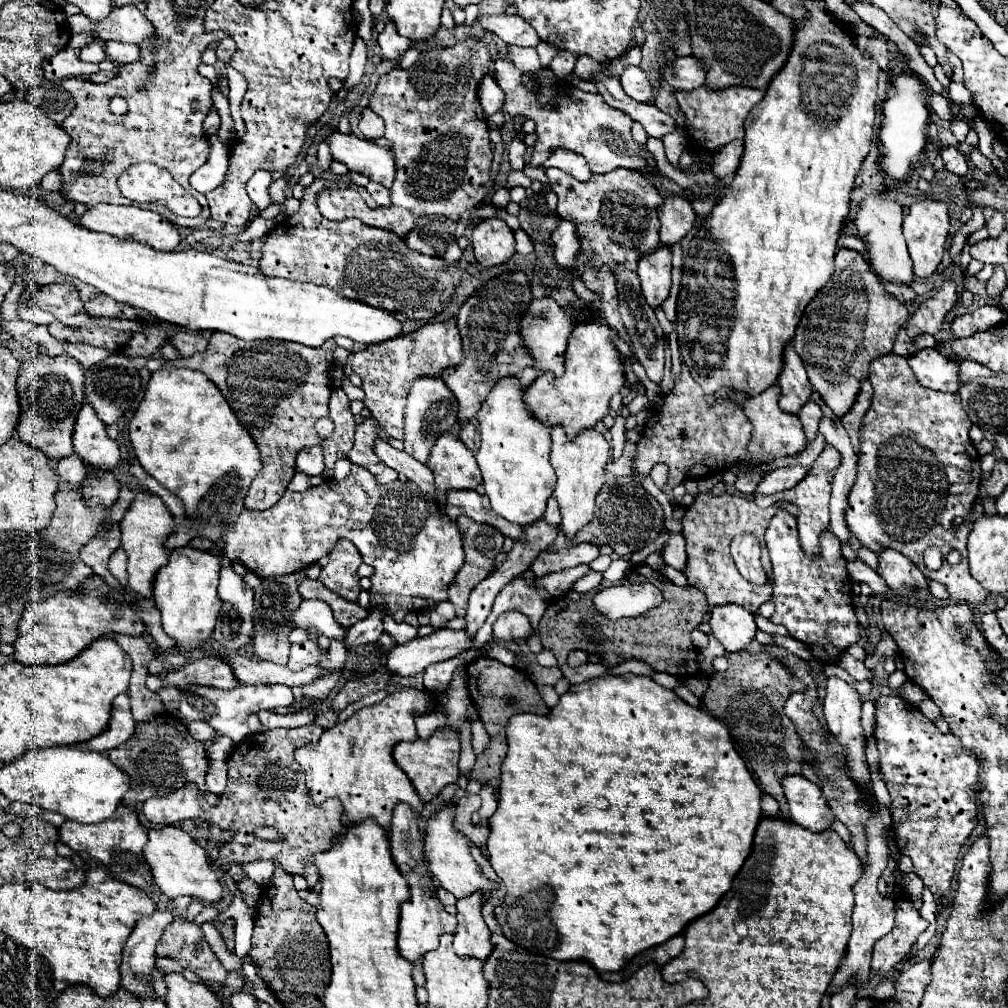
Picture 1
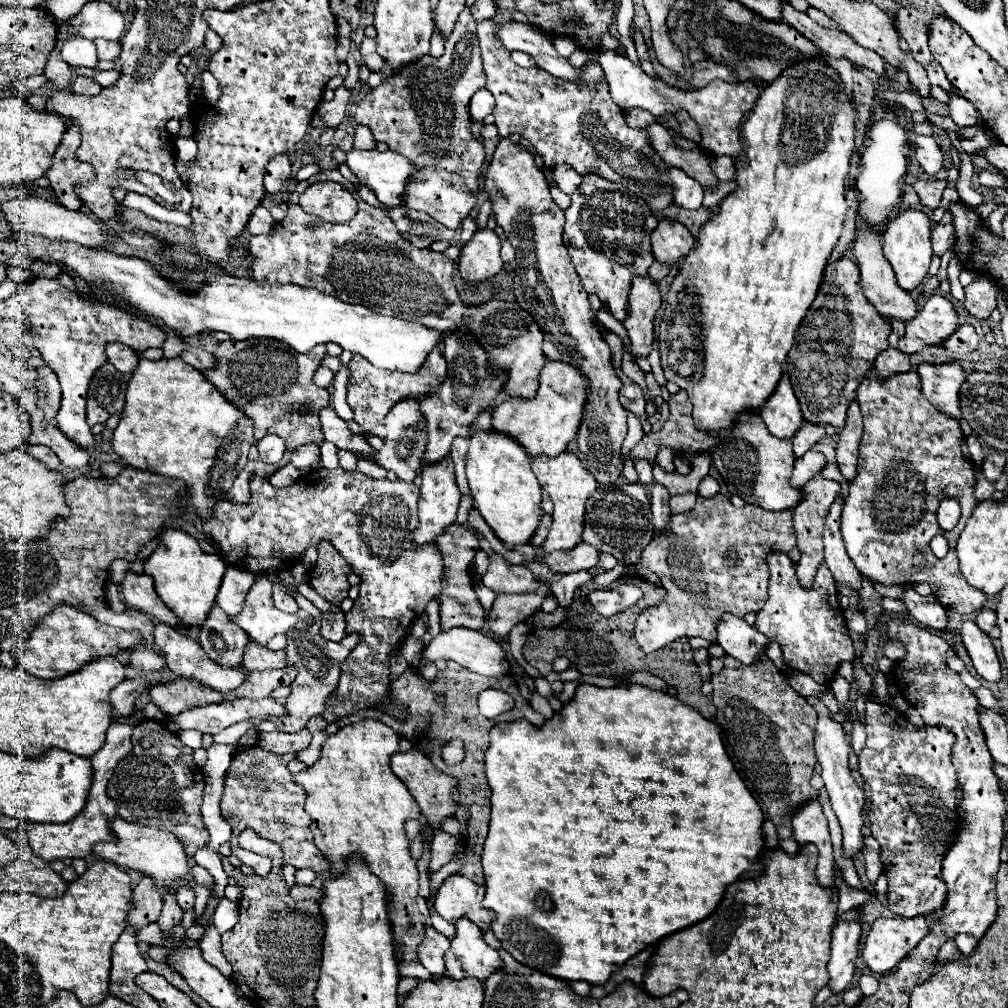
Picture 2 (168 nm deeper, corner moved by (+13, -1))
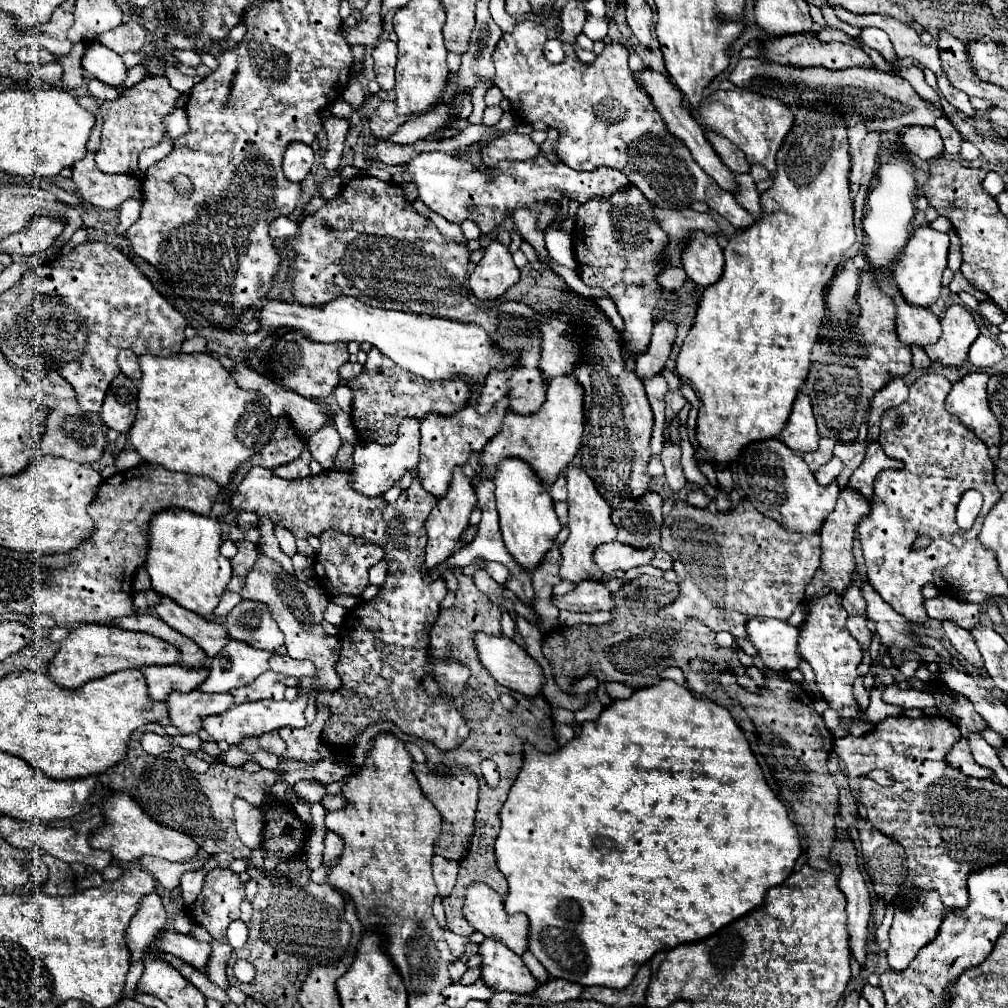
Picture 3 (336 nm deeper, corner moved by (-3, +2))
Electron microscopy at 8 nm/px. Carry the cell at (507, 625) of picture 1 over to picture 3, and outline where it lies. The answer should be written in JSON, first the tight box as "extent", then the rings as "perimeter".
{"extent":[552,581,614,611],"perimeter":[[[580,581],[580,585],[566,595],[552,595],[552,603],[558,609],[568,611],[610,611],[614,607],[612,593],[600,581]]]}

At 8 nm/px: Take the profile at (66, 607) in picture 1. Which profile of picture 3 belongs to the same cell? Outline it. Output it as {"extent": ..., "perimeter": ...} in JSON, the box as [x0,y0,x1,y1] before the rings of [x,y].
{"extent":[48,623,180,689],"perimeter":[[[82,623],[78,629],[70,631],[66,639],[60,641],[60,649],[56,651],[54,659],[48,665],[48,677],[66,689],[78,689],[90,679],[104,677],[114,671],[146,665],[172,665],[178,659],[180,651],[160,637],[140,631],[106,627],[98,623]]]}

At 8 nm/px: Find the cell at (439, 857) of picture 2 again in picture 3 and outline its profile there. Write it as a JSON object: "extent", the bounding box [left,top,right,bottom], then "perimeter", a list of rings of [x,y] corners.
{"extent":[432,855,458,897],"perimeter":[[[434,855],[432,867],[434,867],[434,881],[436,881],[436,887],[438,887],[438,893],[440,893],[440,897],[446,897],[456,883],[458,863],[444,859],[440,855]]]}

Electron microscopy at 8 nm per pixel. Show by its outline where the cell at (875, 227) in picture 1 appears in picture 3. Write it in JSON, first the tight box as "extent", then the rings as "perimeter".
{"extent":[896,291,940,345],"perimeter":[[[896,291],[896,333],[906,345],[932,345],[940,339],[940,319],[928,307],[916,307],[908,303],[902,293]]]}

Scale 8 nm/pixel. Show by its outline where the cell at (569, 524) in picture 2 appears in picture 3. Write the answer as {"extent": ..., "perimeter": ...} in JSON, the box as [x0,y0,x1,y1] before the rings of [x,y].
{"extent":[560,467,616,583],"perimeter":[[[570,467],[566,471],[566,481],[568,481],[568,529],[570,535],[566,543],[562,545],[562,567],[560,567],[560,577],[580,583],[580,579],[602,579],[602,573],[596,569],[592,561],[592,553],[596,545],[610,543],[616,539],[616,527],[610,519],[610,505],[604,497],[600,497],[594,481],[588,477],[584,467]]]}

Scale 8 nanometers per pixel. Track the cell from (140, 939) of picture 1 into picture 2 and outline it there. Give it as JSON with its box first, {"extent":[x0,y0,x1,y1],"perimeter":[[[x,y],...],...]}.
{"extent":[128,876,162,930],"perimeter":[[[142,876],[134,888],[132,904],[136,906],[128,914],[128,926],[140,930],[150,922],[156,922],[162,910],[162,894],[158,884],[150,876]]]}

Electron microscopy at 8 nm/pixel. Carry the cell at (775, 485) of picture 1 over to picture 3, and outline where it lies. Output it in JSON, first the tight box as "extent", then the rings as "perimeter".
{"extent":[816,457,842,485],"perimeter":[[[832,457],[828,463],[824,463],[824,465],[816,471],[816,481],[818,481],[820,485],[828,485],[828,483],[832,483],[832,481],[840,475],[840,471],[842,471],[842,461],[840,461],[838,457]]]}

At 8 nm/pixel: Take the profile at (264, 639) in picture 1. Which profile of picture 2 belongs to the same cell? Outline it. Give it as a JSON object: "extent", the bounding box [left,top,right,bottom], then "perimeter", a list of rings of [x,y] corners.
{"extent":[244,642,286,670],"perimeter":[[[250,642],[244,650],[244,668],[248,670],[274,670],[286,666],[286,652],[272,652],[266,646]]]}

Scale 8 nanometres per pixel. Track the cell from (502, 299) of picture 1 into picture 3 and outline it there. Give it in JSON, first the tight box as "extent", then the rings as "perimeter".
{"extent":[416,385,508,497],"perimeter":[[[470,385],[472,387],[472,397],[468,399],[468,403],[452,415],[438,415],[438,413],[430,413],[422,425],[420,425],[420,433],[422,433],[422,441],[420,441],[420,463],[416,469],[416,475],[422,479],[422,485],[428,493],[432,493],[434,497],[442,497],[452,481],[452,473],[454,467],[462,467],[468,461],[468,453],[472,449],[482,449],[502,427],[502,419],[508,411],[508,397],[504,397],[500,403],[496,403],[486,415],[478,413],[478,395],[480,395],[480,385]]]}

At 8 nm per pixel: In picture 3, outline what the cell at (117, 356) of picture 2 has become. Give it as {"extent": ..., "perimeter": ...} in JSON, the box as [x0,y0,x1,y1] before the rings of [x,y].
{"extent":[118,349,142,379],"perimeter":[[[122,349],[118,353],[118,365],[120,365],[120,371],[126,377],[130,377],[130,379],[142,377],[142,371],[140,371],[140,365],[138,365],[138,355],[132,349]]]}

